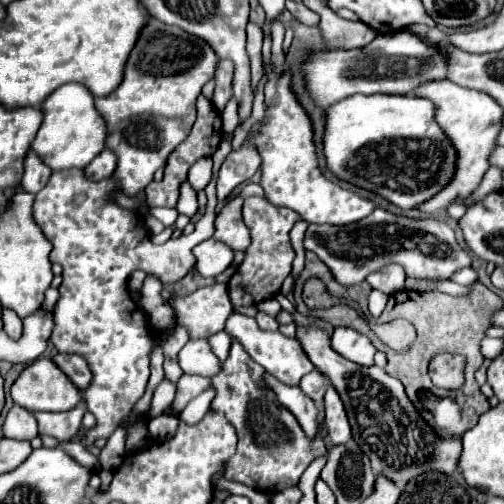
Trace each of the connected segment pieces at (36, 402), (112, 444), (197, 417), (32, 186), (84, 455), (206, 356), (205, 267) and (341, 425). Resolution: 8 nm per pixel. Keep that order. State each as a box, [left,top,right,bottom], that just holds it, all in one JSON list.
[[12,358,82,412],[100,428,126,470],[180,396,210,426],[22,150,52,194],[62,441,101,472],[180,338,220,378],[194,238,234,278],[324,386,352,444]]

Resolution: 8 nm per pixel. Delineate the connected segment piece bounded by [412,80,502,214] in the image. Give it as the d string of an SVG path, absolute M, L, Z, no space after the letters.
M450 80L424 84L424 86L416 88L412 94L414 96L424 96L424 98L428 98L428 100L432 100L436 104L436 108L438 108L436 120L442 126L442 130L448 134L448 138L452 140L454 148L458 150L456 174L454 174L454 180L450 182L450 186L446 186L432 200L424 202L418 208L424 210L424 212L430 212L430 214L446 212L458 198L466 200L478 188L478 184L480 184L480 188L466 200L466 206L470 206L476 200L482 200L484 196L488 196L494 190L500 190L502 188L502 170L496 168L496 166L490 168L490 154L496 148L496 138L498 138L500 124L502 124L502 106L492 96L488 96L486 92L462 88L462 86L458 86L458 84L450 82Z

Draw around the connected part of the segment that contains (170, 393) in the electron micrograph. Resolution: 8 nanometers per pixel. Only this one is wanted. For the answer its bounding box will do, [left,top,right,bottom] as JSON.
[142,380,176,420]

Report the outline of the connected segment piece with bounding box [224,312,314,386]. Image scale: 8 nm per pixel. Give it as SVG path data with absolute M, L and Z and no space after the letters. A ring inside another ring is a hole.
M232 312L230 318L226 320L226 328L224 328L224 330L226 330L232 338L236 338L238 342L242 342L242 346L246 348L246 352L248 352L266 372L270 372L272 376L276 376L280 382L284 382L284 384L288 384L288 386L298 386L300 378L314 370L314 364L308 360L306 352L302 350L302 346L300 346L300 342L298 342L296 338L288 338L288 336L280 334L278 330L276 330L276 332L260 330L254 318L248 318L248 316L242 316L242 314Z

